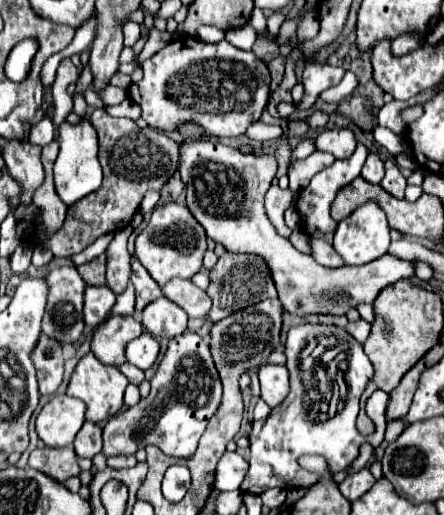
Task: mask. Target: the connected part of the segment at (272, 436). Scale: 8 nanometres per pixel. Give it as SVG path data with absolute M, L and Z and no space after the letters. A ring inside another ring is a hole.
M324 324L290 328L286 338L286 358L290 370L290 394L280 406L272 408L268 418L256 420L250 432L250 470L240 486L240 490L248 494L262 494L266 488L292 490L312 486L316 474L302 470L298 464L298 458L304 454L320 454L328 460L332 472L340 472L358 458L362 442L370 442L376 448L384 440L388 394L382 390L376 390L366 404L366 412L376 430L362 436L356 428L358 402L374 378L374 368L362 346L344 328ZM320 346L326 348L320 352ZM330 346L340 346L340 350L336 352Z

